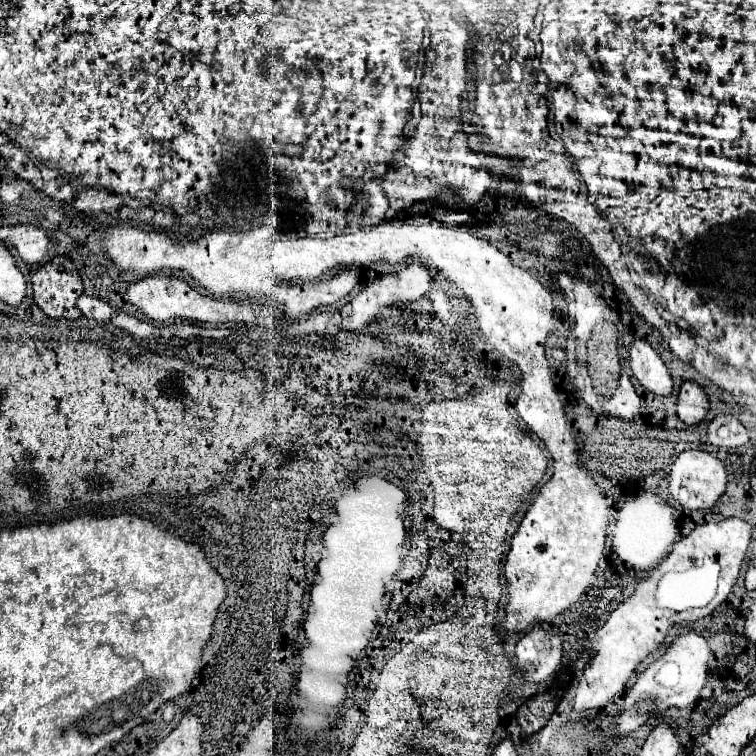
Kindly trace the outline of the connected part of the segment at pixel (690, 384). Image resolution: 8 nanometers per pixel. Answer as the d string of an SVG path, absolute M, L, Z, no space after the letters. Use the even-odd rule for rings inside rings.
M683 381L681 383L675 407L677 407L677 415L683 423L695 425L695 423L703 421L705 415L707 415L705 403L707 403L707 409L709 409L707 395L703 393L703 389L695 381Z

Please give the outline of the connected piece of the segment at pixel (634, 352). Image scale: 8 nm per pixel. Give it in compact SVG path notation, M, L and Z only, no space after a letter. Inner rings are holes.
M635 339L629 349L629 363L631 371L637 381L651 393L669 395L673 381L669 369L665 367L663 359L655 353L655 349L645 339Z

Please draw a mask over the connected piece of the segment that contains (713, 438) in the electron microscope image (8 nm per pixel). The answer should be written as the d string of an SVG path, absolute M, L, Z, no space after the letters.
M717 415L707 427L709 443L721 449L735 449L749 441L747 429L735 415Z

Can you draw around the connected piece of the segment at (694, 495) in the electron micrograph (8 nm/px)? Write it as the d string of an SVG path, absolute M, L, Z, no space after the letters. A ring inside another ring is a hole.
M687 449L687 451L681 451L679 457L675 459L675 463L671 465L669 493L681 507L685 507L689 511L713 507L715 501L725 493L725 485L727 485L725 465L719 459L715 459L711 453Z

